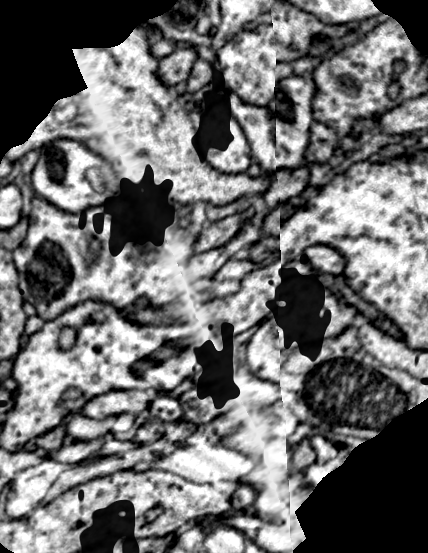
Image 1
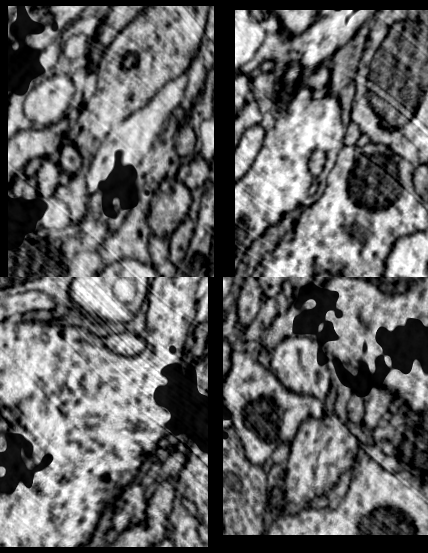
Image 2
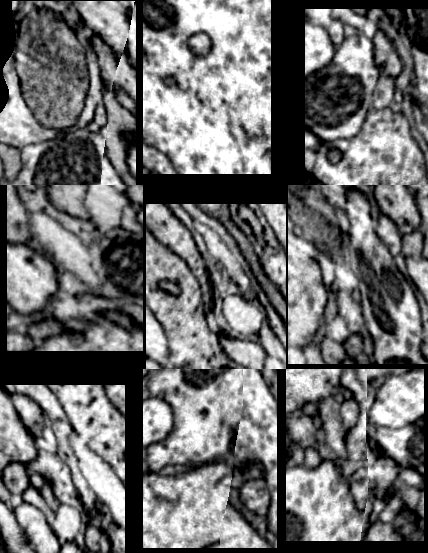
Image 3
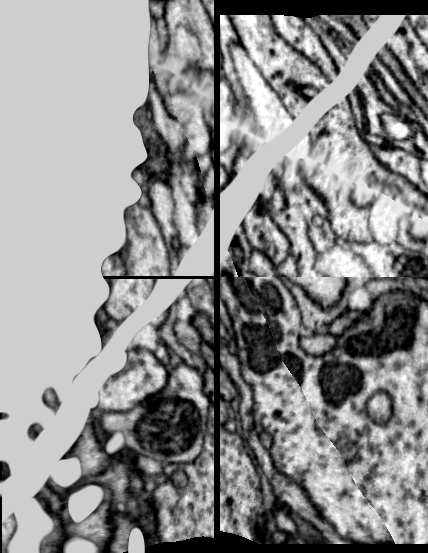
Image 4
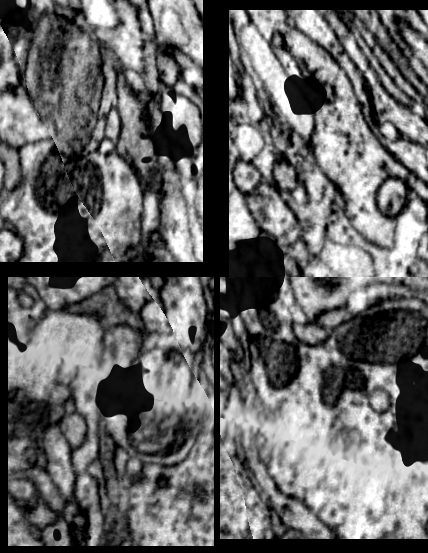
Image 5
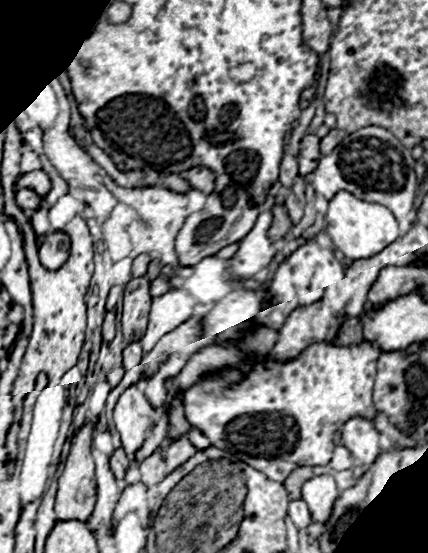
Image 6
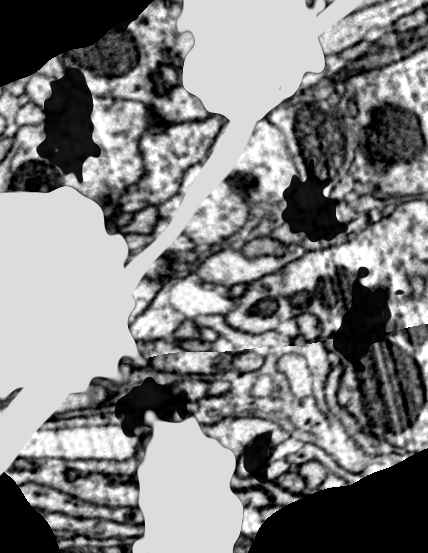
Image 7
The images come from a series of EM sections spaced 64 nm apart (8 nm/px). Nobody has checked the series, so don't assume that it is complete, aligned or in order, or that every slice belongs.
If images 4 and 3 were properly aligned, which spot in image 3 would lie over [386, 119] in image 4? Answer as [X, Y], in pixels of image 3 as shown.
[232, 306]

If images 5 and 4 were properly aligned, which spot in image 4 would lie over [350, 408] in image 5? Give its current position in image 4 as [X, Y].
[352, 415]

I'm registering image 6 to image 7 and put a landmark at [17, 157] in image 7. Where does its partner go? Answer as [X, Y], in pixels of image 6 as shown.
[298, 456]

